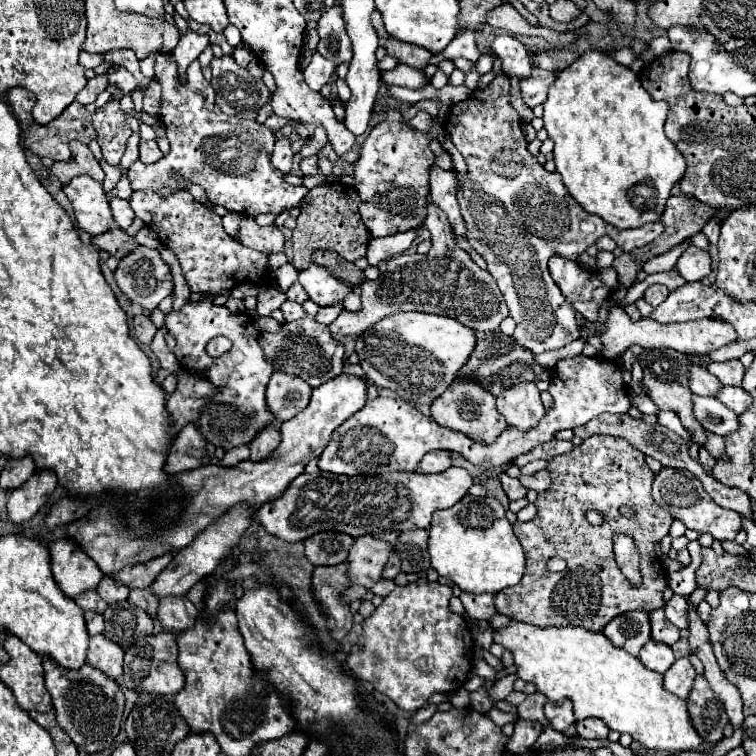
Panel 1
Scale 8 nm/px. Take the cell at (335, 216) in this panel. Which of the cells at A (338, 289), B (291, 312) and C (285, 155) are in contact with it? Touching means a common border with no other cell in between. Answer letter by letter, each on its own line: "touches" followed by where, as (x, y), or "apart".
A: touches (307, 266)
B: apart
C: apart

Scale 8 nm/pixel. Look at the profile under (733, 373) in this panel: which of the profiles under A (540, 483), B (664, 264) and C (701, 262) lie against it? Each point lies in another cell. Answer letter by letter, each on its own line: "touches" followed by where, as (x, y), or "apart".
A: apart
B: apart
C: apart

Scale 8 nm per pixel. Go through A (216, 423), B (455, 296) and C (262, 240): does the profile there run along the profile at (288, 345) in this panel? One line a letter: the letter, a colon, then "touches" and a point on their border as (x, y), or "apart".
A: touches (265, 354)
B: touches (332, 334)
C: apart

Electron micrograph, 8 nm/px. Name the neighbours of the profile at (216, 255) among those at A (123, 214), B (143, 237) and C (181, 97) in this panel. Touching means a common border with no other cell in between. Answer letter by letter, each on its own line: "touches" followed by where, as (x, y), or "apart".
A: touches (132, 209)
B: touches (154, 232)
C: touches (160, 190)

